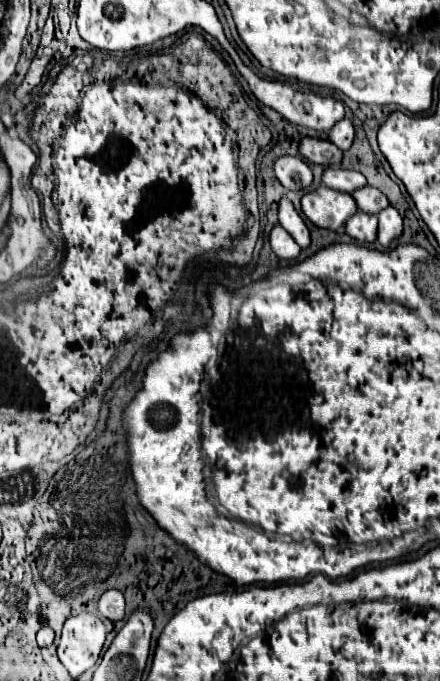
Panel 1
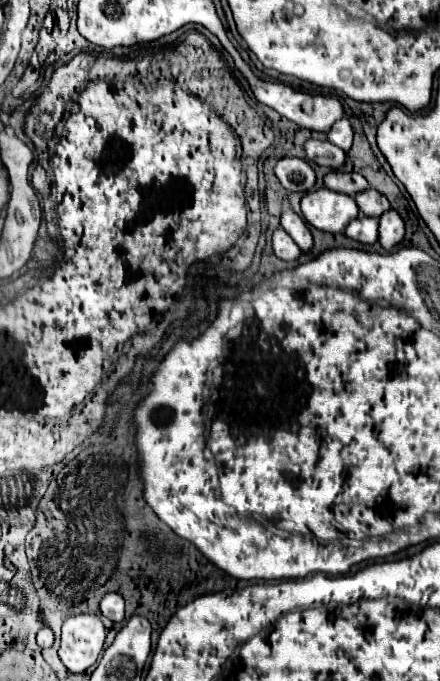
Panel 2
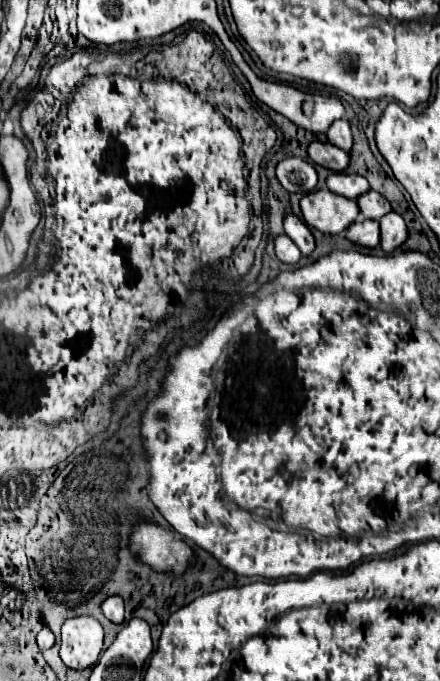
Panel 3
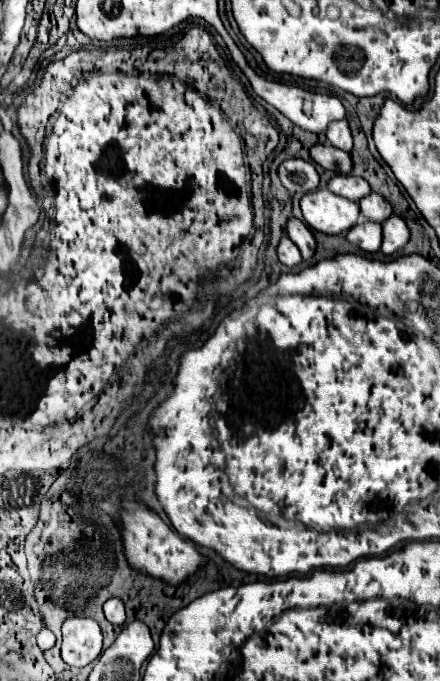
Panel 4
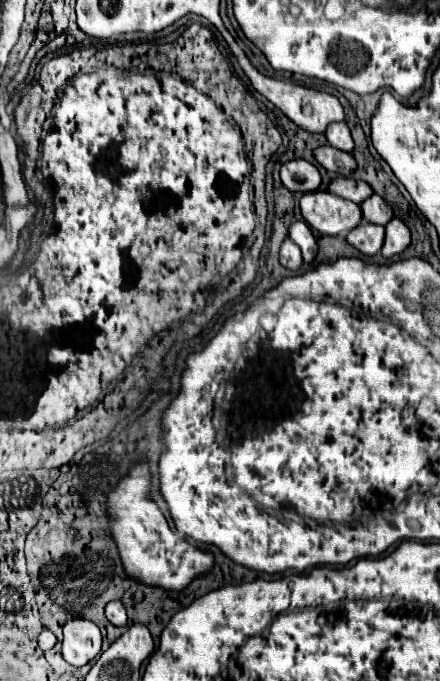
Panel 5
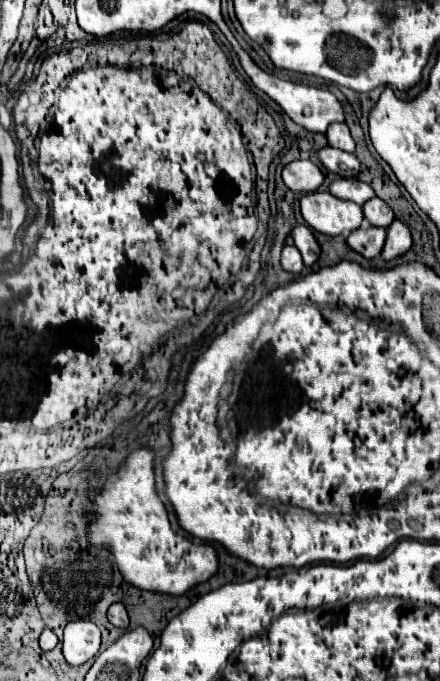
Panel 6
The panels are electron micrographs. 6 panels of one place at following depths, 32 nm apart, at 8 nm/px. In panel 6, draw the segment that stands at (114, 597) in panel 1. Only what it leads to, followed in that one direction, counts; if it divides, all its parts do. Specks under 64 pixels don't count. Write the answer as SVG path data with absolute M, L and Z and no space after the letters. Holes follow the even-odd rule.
M116 602L116 604L112 604L112 606L108 608L108 620L110 620L114 626L118 626L118 628L128 628L128 626L130 626L128 612L126 612L124 604L120 604L120 602Z

